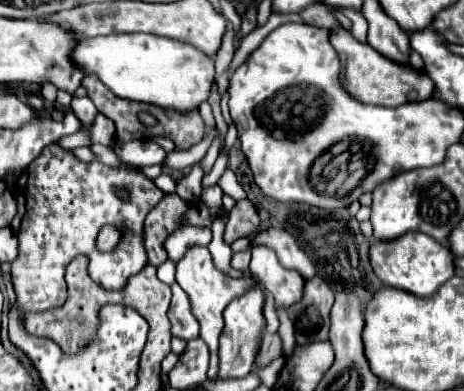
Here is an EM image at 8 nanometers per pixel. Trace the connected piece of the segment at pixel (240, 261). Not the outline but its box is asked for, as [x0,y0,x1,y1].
[231,250,251,272]

